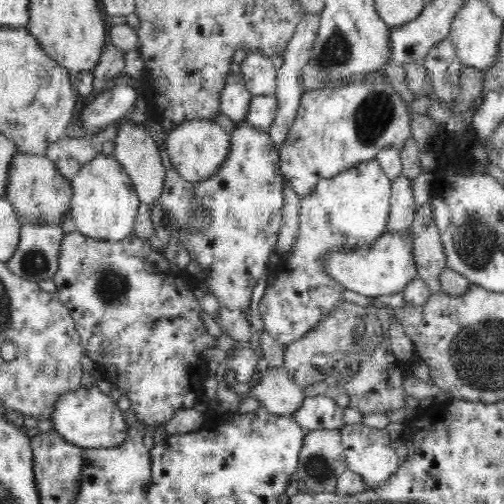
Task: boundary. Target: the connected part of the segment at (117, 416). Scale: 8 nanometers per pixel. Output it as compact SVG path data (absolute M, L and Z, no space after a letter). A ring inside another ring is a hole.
M81 386L79 389L76 392L64 394L60 398L56 408L54 408L54 414L49 416L56 434L67 440L70 444L82 446L84 449L107 449L121 445L126 440L127 428L129 426L124 421L124 414L118 408L117 403L110 396L103 394L96 386L88 389Z

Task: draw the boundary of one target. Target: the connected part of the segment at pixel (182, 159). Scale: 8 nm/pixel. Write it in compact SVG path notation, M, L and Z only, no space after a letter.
M212 119L180 123L166 136L166 152L173 169L188 182L209 179L225 162L230 148L230 134Z

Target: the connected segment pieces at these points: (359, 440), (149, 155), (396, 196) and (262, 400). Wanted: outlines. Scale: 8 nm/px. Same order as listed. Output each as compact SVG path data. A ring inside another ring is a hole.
M363 423L345 424L341 428L340 434L347 469L360 475L367 488L382 486L396 475L400 466L398 455L392 448L392 440L385 428L372 428Z
M125 120L121 122L118 134L112 141L114 144L112 154L132 179L140 202L152 205L154 200L159 200L163 191L164 181L167 178L167 170L162 165L162 158L156 142L142 125Z
M403 174L391 181L391 205L386 233L394 234L410 228L415 216L412 192L412 180Z
M268 367L261 372L260 382L241 397L242 400L255 398L260 408L274 415L291 416L302 406L307 396L283 369Z

